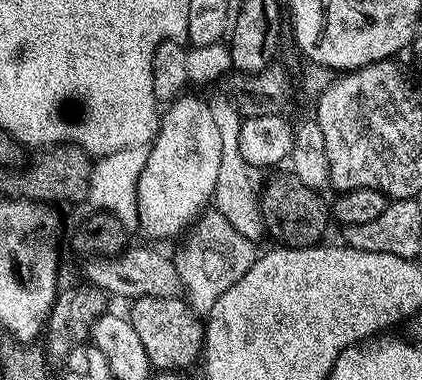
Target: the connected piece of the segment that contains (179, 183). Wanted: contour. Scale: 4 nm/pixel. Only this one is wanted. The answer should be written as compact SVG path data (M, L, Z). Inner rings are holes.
M190 93L182 94L164 108L161 117L161 127L157 130L157 136L153 139L153 142L149 147L147 165L137 182L137 217L139 220L139 227L142 227L142 229L153 239L173 239L176 235L179 235L179 237L184 236L197 219L204 214L210 204L214 202L217 193L219 165L223 165L223 137L221 136L221 124L215 121L215 113L208 102L205 104L199 96L189 94Z

